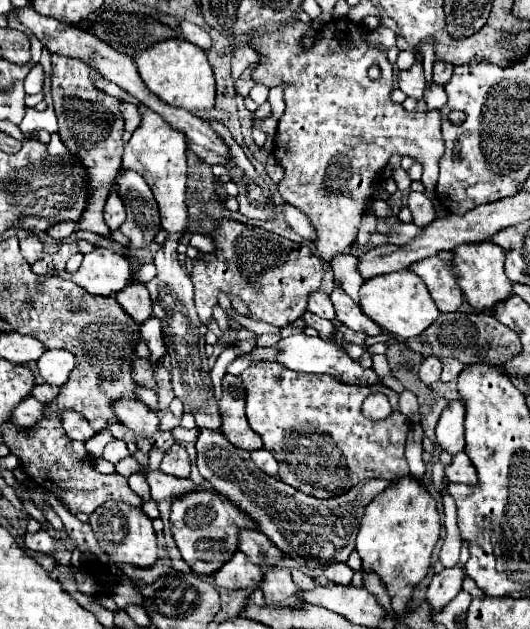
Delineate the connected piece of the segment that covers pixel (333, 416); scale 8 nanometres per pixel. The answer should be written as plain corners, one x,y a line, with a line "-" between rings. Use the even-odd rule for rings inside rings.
257,363
249,369
245,369
241,373
241,379
243,379
243,387
247,389
247,419
249,419
249,425
255,433
261,435
263,439
263,445
267,451
271,451
279,463
279,479
291,487
295,487
297,491
305,493
305,495
311,495
311,497
317,497
317,499
329,499
329,497
335,497
335,495
343,495
343,491
349,491
351,487
355,487
355,483
363,483
363,479
397,479
397,477
403,477
403,475
409,475
409,467
407,467
407,461
405,461
405,441
407,441
407,433
409,433
409,419
399,411
399,393
395,393
393,389
381,385
381,383
375,383
371,387
357,387
357,385
349,385
349,383
341,383
337,379
333,379
331,375
309,375
309,373
295,373
279,363
-
371,393
385,393
391,407
393,407
393,413
383,419
383,421
375,421
375,419
369,419
361,413
361,403
365,401
367,395

